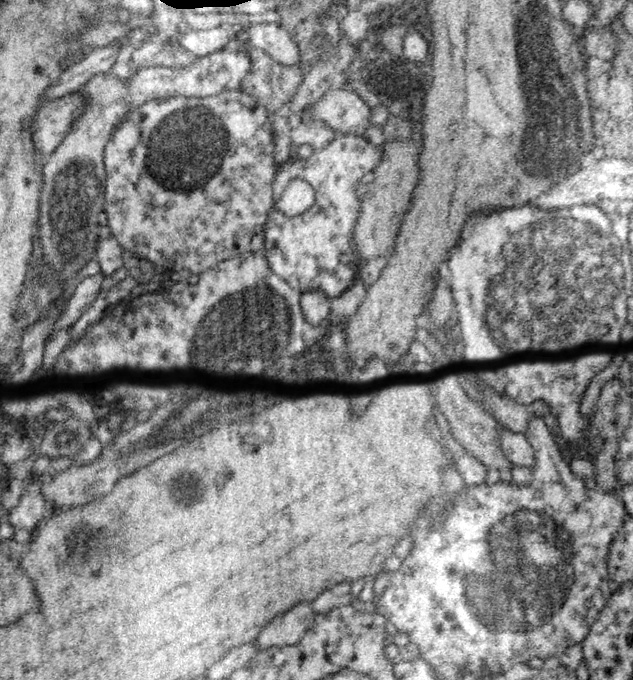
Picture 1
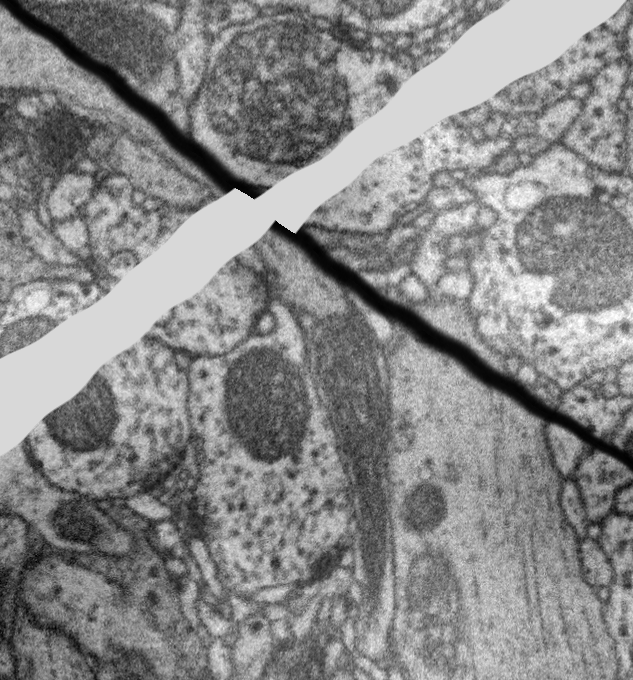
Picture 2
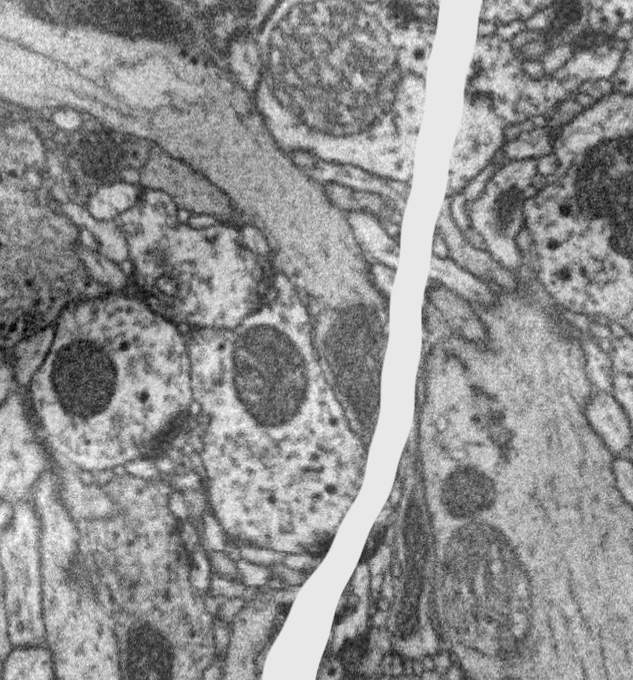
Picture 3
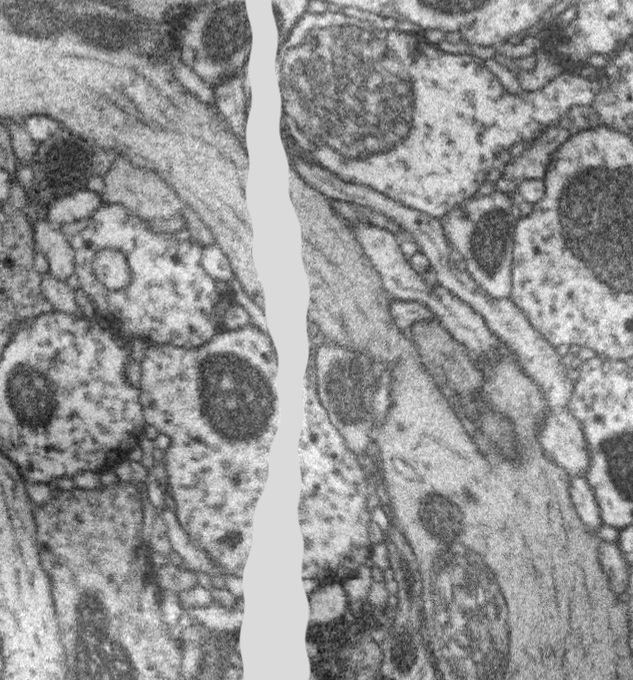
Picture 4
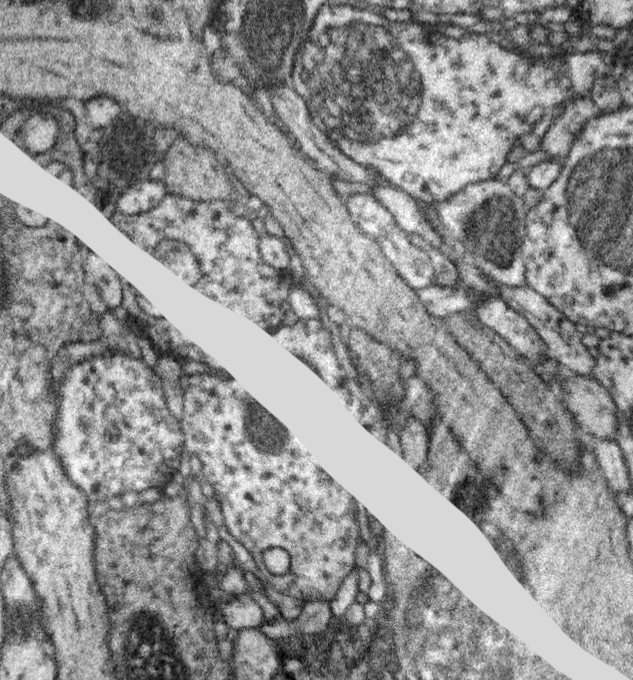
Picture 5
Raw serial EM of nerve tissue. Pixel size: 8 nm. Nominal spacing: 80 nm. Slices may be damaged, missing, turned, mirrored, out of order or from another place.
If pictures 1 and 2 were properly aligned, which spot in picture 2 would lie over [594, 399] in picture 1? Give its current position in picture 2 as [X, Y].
[450, 128]

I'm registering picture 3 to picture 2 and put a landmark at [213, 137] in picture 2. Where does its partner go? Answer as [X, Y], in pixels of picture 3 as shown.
[273, 111]

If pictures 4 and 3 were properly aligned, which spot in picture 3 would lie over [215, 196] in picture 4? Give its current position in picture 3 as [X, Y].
[247, 176]

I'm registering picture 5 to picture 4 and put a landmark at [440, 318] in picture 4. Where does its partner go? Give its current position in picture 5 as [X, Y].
[461, 301]

